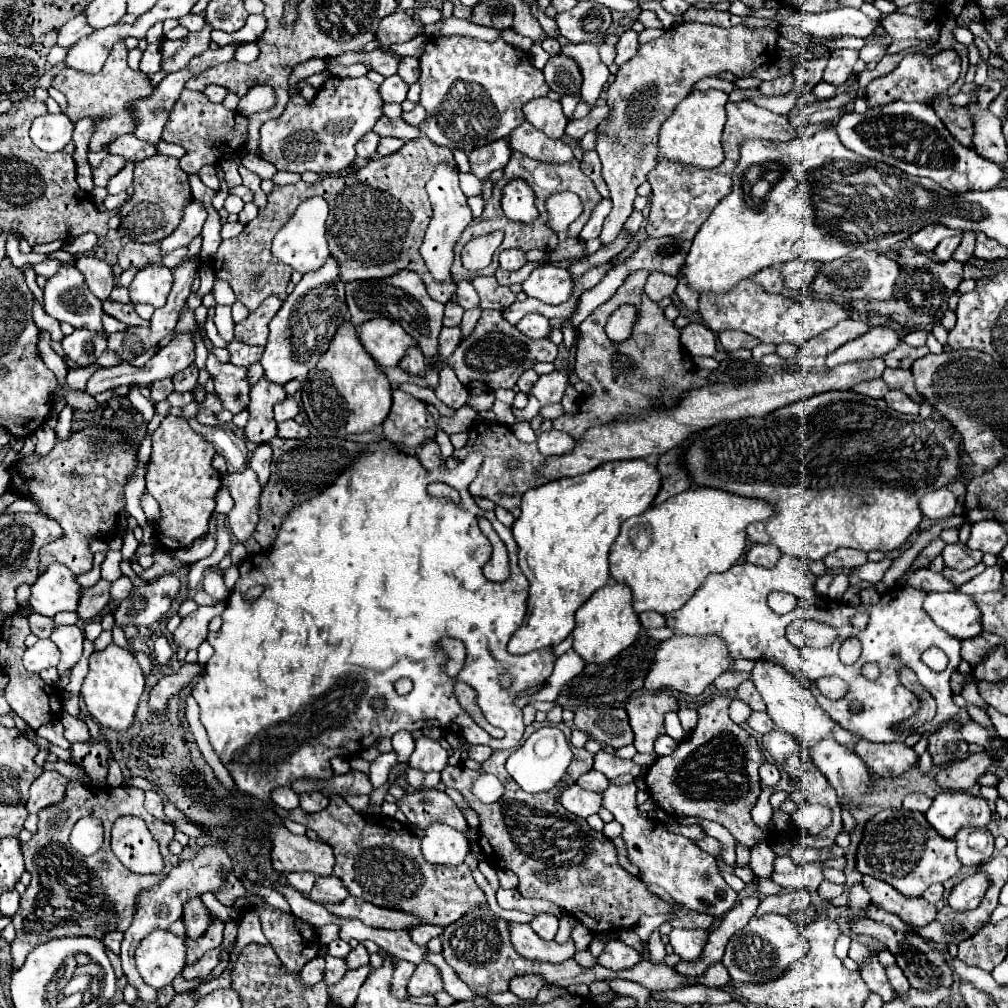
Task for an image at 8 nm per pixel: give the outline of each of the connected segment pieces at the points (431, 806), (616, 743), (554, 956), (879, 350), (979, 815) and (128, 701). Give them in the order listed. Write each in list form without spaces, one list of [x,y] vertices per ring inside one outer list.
[[[417,789],[397,799],[399,809],[405,813],[409,823],[425,829],[431,823],[445,823],[462,833],[467,822],[457,805],[439,789]]]
[[[581,707],[575,711],[575,727],[591,735],[603,747],[619,749],[633,743],[627,712],[615,707]]]
[[[511,923],[511,941],[515,949],[531,959],[531,961],[547,961],[547,963],[563,963],[575,955],[573,941],[569,939],[565,945],[557,945],[551,941],[543,941],[537,937],[529,925]]]
[[[871,327],[865,335],[847,341],[841,345],[841,349],[829,353],[825,357],[825,367],[833,369],[845,361],[861,361],[861,359],[873,359],[873,357],[883,357],[885,353],[893,351],[901,343],[901,337],[897,331],[891,327]]]
[[[941,793],[933,799],[925,819],[945,839],[953,839],[965,827],[987,827],[993,821],[991,809],[983,797],[969,793]]]
[[[115,643],[89,657],[89,673],[81,687],[89,715],[103,727],[113,731],[127,731],[135,719],[139,697],[145,689],[145,677],[129,649],[121,649]]]

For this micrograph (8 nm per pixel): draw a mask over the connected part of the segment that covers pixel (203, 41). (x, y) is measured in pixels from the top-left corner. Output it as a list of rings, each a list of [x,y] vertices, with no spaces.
[[[207,25],[203,31],[189,33],[181,41],[163,41],[161,69],[165,73],[175,73],[175,71],[185,69],[193,57],[209,49],[209,41],[211,41],[209,33],[211,33],[211,27]]]

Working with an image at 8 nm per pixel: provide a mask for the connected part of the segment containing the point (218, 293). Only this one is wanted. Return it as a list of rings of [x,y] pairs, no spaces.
[[[217,279],[215,281],[212,293],[216,302],[220,305],[232,306],[236,301],[233,290],[229,284],[223,280]]]

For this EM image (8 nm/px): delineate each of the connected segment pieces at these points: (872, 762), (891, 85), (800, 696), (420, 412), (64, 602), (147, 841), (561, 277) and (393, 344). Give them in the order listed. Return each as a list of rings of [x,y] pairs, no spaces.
[[[859,739],[853,751],[879,777],[899,777],[919,761],[917,753],[905,743],[873,743]]]
[[[955,49],[939,51],[937,55],[923,55],[923,53],[909,53],[897,65],[895,71],[883,75],[867,85],[867,107],[881,107],[895,101],[917,101],[925,105],[933,105],[957,79],[961,71],[961,57]]]
[[[758,660],[755,663],[755,669],[751,673],[751,679],[757,687],[757,691],[761,693],[761,697],[767,703],[767,713],[769,717],[775,721],[775,725],[779,729],[783,729],[785,733],[791,733],[793,737],[797,737],[801,741],[801,745],[805,747],[813,747],[823,739],[833,737],[833,725],[835,721],[819,707],[817,699],[813,697],[813,693],[799,685],[785,669],[781,669],[778,664],[767,660]]]
[[[395,389],[391,413],[383,423],[383,437],[405,451],[413,451],[425,439],[435,437],[435,423],[425,403]]]
[[[51,563],[31,587],[31,607],[35,613],[53,617],[59,611],[77,611],[81,585],[67,565]]]
[[[119,817],[113,825],[111,851],[133,873],[161,873],[159,845],[139,817]]]
[[[543,265],[537,267],[523,283],[523,291],[549,305],[561,305],[573,295],[573,275],[569,269]]]
[[[385,317],[365,321],[357,327],[357,335],[365,351],[383,367],[397,367],[405,353],[417,347],[417,341],[401,325]]]

